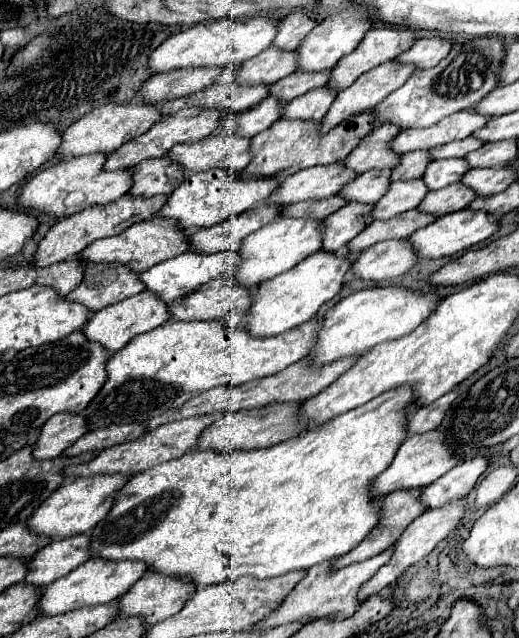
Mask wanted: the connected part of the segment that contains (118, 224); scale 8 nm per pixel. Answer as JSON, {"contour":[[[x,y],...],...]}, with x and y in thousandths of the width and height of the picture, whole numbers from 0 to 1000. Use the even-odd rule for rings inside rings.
{"contour":[[[233,307],[229,313],[222,317],[210,317],[202,323],[175,323],[175,326],[164,326],[160,332],[137,339],[137,342],[125,342],[118,348],[110,348],[91,367],[87,373],[75,379],[75,389],[64,401],[64,411],[67,417],[98,417],[98,414],[110,414],[110,411],[121,411],[121,408],[137,408],[145,404],[164,386],[171,386],[175,379],[191,376],[191,373],[210,373],[210,370],[225,370],[233,367],[241,357],[256,354],[260,348],[272,348],[272,345],[287,345],[303,335],[303,329],[318,320],[318,310],[322,307],[295,307],[295,310],[256,310],[256,307]]]}

